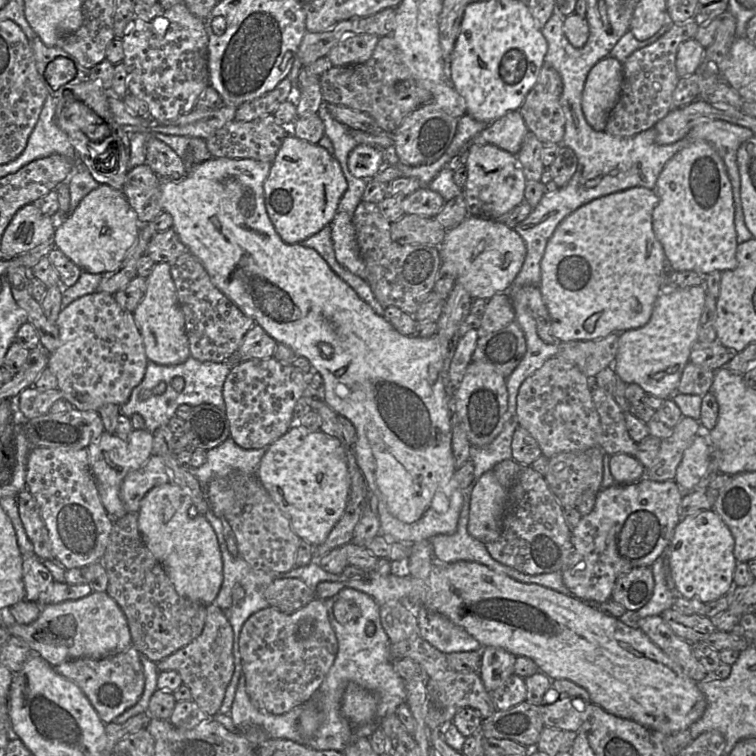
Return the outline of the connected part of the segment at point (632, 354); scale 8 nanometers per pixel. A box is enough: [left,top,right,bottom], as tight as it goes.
[613,285,705,400]

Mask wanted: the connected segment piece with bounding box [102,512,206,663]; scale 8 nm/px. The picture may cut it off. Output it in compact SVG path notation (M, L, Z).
M138 512L114 520L102 562L108 575L107 593L127 618L132 645L149 660L160 662L202 633L206 605L176 592L164 568L144 543L138 528Z

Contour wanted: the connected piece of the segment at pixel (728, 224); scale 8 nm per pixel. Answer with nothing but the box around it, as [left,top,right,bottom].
[652,141,738,276]

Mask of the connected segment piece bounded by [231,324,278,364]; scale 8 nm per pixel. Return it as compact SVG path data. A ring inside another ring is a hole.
M255 324L244 336L242 343L232 358L232 364L251 359L267 359L274 356L278 342L260 325Z

